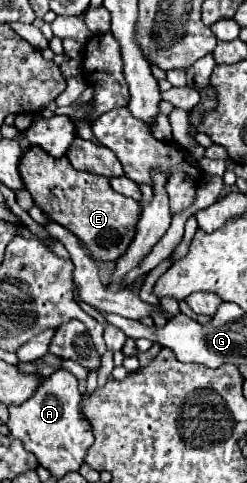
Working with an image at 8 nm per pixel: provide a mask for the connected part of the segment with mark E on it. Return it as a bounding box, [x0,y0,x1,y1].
[18,147,140,261]

